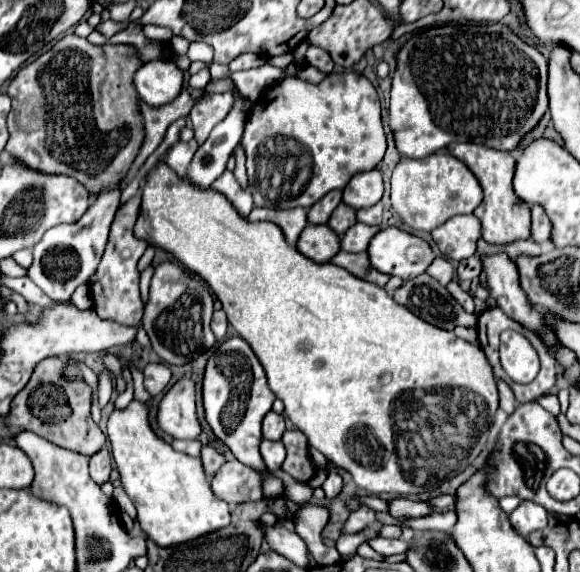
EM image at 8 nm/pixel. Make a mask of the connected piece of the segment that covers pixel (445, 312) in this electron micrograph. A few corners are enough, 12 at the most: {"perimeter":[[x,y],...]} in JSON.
{"perimeter":[[426,273],[404,281],[394,301],[440,329],[476,325]]}

